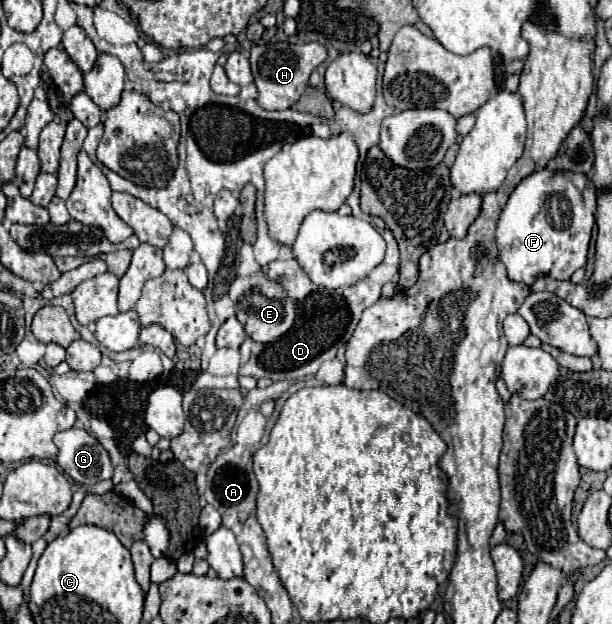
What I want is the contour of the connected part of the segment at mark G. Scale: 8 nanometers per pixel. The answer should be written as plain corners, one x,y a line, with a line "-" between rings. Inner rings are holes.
81,427
59,431
53,437
59,453
57,465
79,485
95,485
103,479
111,479
113,467
103,445

